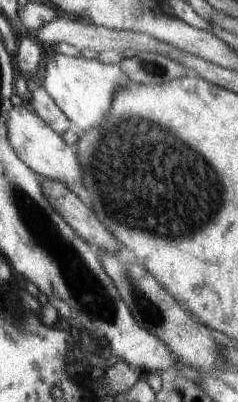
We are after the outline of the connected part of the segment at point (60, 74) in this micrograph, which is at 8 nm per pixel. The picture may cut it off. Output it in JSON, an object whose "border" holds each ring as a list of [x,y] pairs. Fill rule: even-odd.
{"border":[[[58,51],[54,53],[43,63],[46,72],[42,81],[43,88],[68,117],[74,129],[88,131],[98,126],[110,109],[113,93],[132,81],[125,76],[118,64],[108,65],[96,58],[74,58]]]}

